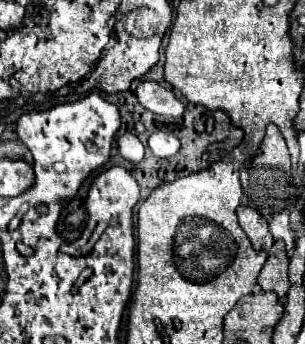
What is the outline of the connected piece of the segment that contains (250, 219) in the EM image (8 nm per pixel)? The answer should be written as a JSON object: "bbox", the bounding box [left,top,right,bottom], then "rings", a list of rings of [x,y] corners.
{"bbox":[237,206,267,250],"rings":[[[239,206],[237,216],[239,216],[239,226],[243,228],[247,238],[251,240],[253,248],[261,250],[263,238],[267,234],[267,220],[255,208],[249,208],[249,206]]]}

